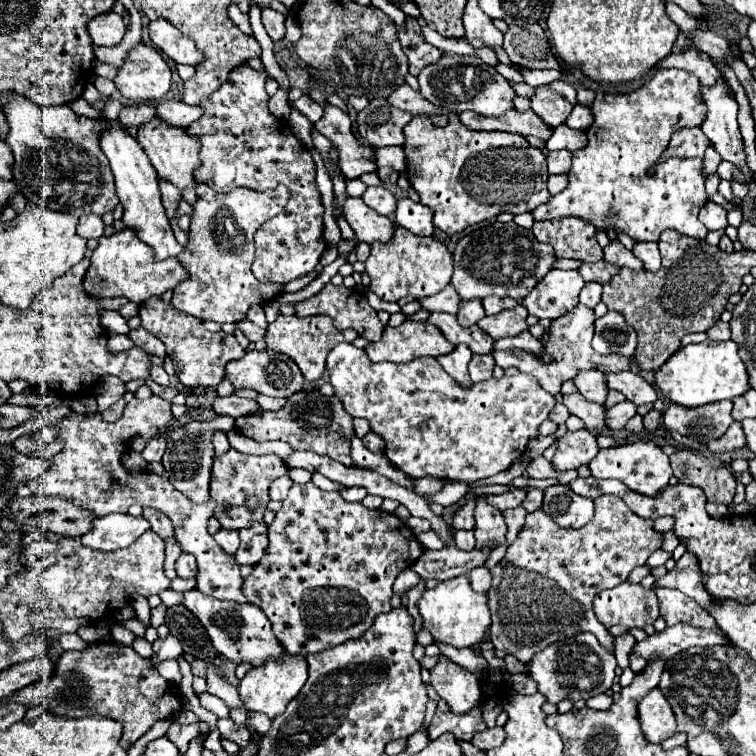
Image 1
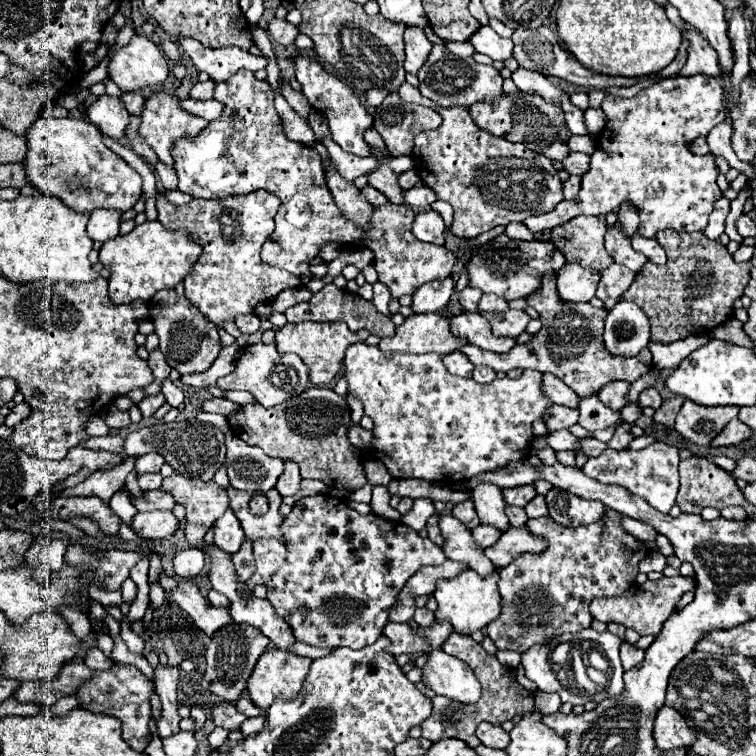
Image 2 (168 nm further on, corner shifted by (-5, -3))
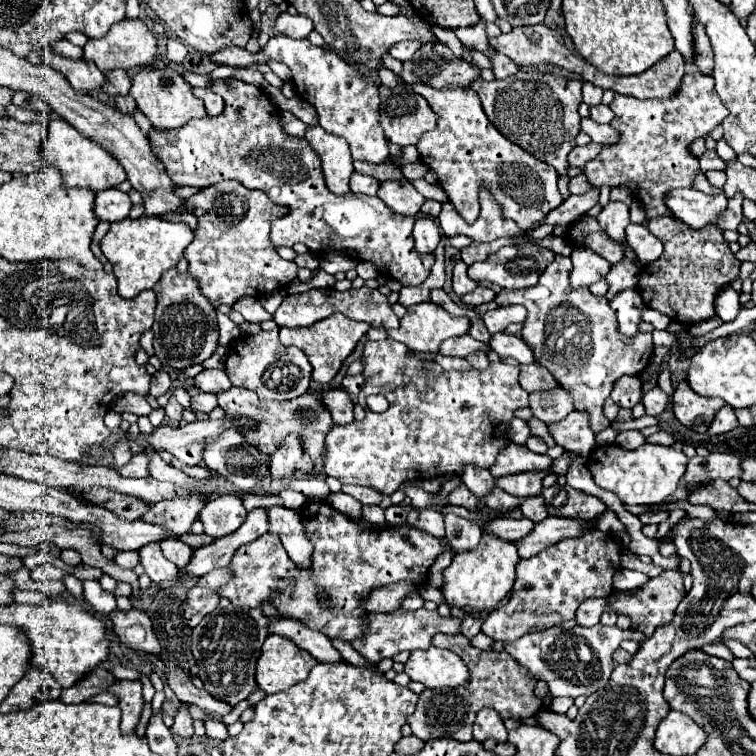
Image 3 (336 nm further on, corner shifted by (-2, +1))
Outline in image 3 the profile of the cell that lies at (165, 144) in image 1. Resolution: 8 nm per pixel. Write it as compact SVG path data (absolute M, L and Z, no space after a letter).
M141 68L133 76L131 84L131 94L139 106L139 110L151 120L151 126L159 130L169 130L169 128L181 128L185 122L193 118L205 118L205 106L203 102L193 96L193 88L185 78L173 70L173 68Z

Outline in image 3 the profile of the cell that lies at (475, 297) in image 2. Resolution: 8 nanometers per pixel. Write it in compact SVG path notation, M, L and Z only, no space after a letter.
M459 260L453 266L453 292L457 296L463 296L463 294L471 292L473 288L477 288L477 282L467 276L467 264L463 260Z

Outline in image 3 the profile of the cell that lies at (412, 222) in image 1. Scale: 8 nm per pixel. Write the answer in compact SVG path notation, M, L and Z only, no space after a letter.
M429 216L417 218L415 228L413 228L413 236L415 236L415 250L421 254L431 254L441 240L439 226Z

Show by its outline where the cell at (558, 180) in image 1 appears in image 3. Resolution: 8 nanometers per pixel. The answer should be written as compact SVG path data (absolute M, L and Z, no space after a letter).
M583 174L569 180L569 192L571 194L585 194L589 188L591 188L591 184L589 184L589 180Z

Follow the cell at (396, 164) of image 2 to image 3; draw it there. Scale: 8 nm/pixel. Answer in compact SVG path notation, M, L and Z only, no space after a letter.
M381 182L377 194L393 212L417 216L425 198L409 182Z

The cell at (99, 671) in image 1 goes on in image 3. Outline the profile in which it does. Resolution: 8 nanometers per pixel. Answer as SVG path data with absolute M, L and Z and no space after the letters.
M121 680L109 692L119 696L121 708L121 732L133 732L139 722L139 714L143 710L143 696L141 696L141 682L135 680Z

